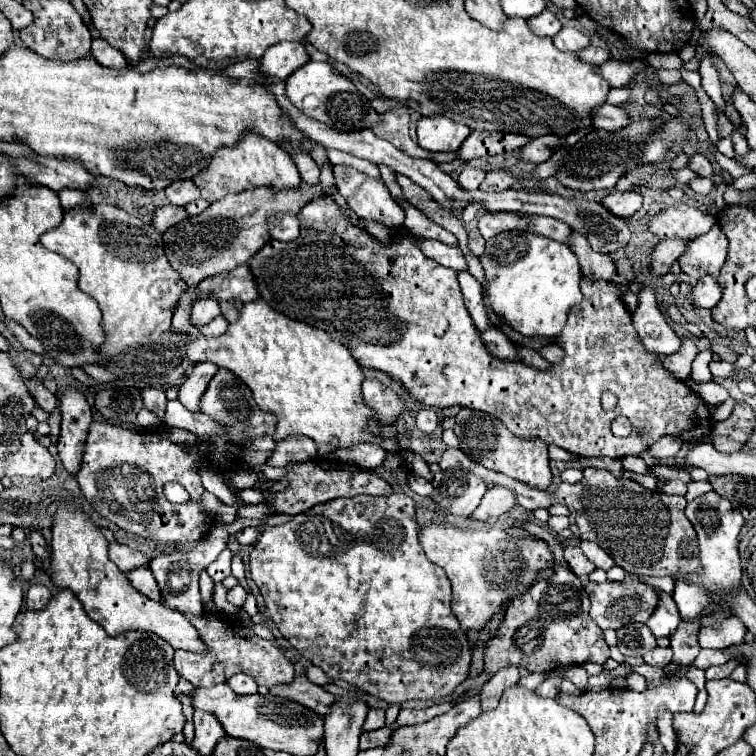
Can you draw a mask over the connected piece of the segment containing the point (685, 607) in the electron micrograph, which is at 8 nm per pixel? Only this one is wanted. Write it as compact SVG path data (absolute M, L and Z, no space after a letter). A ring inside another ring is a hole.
M715 492L703 494L701 498L687 502L685 514L693 522L693 528L697 530L701 572L687 574L685 580L677 580L673 600L679 608L679 614L685 622L701 622L701 630L699 630L701 648L725 650L729 646L743 644L747 628L741 622L741 618L733 612L733 608L729 604L729 596L743 588L737 544L739 544L739 532L741 532L741 526L745 520L739 512L733 510L733 506L725 498L721 498ZM711 592L715 592L717 598L723 598L723 600L719 600L723 604L717 604L711 598Z

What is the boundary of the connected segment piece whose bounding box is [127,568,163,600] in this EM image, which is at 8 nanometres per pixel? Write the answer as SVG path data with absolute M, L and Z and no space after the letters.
M149 568L133 570L131 574L127 574L127 578L133 584L133 588L139 590L141 594L145 594L147 598L151 598L151 600L161 600L163 598L163 594L161 594L161 590L157 586L157 580L155 580L155 576L151 574Z

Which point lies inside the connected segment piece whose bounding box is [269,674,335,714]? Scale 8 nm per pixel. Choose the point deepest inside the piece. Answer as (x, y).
(301, 690)

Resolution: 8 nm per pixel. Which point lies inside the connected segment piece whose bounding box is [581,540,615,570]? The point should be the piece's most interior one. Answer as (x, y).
(599, 557)

